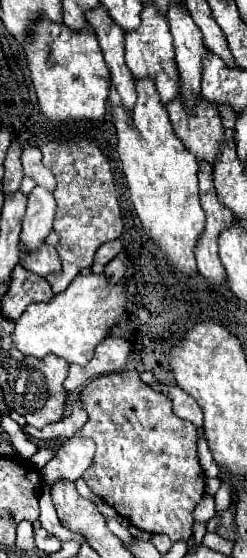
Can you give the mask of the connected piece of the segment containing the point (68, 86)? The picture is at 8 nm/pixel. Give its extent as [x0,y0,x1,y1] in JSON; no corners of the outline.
[26,22,112,122]

